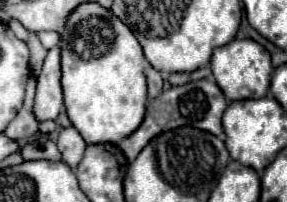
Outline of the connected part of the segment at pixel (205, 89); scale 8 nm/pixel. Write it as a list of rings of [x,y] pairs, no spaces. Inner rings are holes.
[[[199,79],[199,81],[193,81],[193,83],[187,83],[187,85],[181,85],[181,87],[171,87],[169,91],[163,91],[161,95],[157,95],[155,99],[149,101],[147,105],[147,113],[145,113],[145,119],[143,123],[139,125],[139,129],[125,137],[119,147],[121,151],[125,153],[127,161],[131,163],[137,153],[153,139],[157,137],[157,133],[161,131],[169,131],[169,129],[177,129],[177,127],[183,127],[183,125],[191,125],[191,127],[197,127],[197,129],[205,129],[217,137],[223,135],[223,127],[221,127],[221,117],[223,117],[223,111],[227,107],[227,99],[225,95],[221,93],[221,87],[211,81],[211,79]]]

